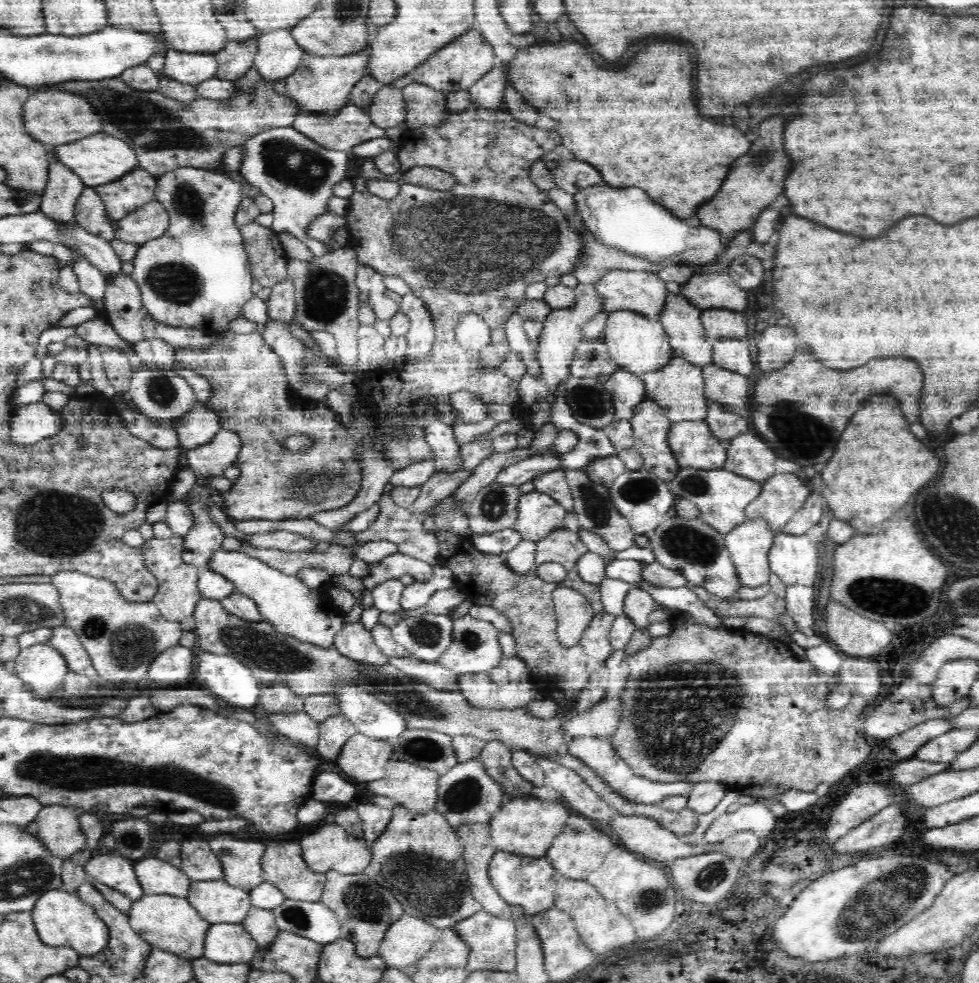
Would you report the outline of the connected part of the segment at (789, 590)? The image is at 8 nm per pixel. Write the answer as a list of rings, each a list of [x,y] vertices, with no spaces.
[[[790,585],[786,588],[786,614],[794,619],[797,627],[810,628],[814,624],[814,587],[806,587],[802,585]]]

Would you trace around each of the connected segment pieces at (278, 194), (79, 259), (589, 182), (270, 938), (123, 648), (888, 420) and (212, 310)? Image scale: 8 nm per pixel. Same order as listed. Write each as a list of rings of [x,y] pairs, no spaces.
[[[294,127],[270,128],[270,130],[255,135],[241,146],[246,151],[239,173],[246,178],[250,185],[258,188],[261,194],[273,200],[272,215],[274,215],[274,222],[271,229],[276,233],[286,231],[293,234],[306,244],[310,252],[316,256],[332,252],[331,245],[324,245],[319,240],[309,236],[309,227],[312,226],[314,220],[329,212],[329,203],[334,196],[332,193],[333,186],[348,178],[347,166],[349,159],[352,157],[350,152],[322,147],[316,141],[304,136],[304,133],[298,132],[298,129]]]
[[[75,253],[73,269],[76,277],[78,277],[79,293],[85,294],[90,298],[97,316],[103,316],[107,279],[98,271],[96,266],[82,257],[80,253]]]
[[[576,159],[556,161],[550,172],[554,176],[555,186],[573,195],[579,190],[600,184],[603,180],[596,168]]]
[[[250,907],[248,916],[243,920],[242,925],[253,936],[259,948],[264,949],[274,942],[274,938],[280,932],[274,913],[265,908]]]
[[[76,571],[56,572],[49,582],[60,593],[60,608],[64,611],[65,628],[72,628],[90,656],[101,680],[144,680],[149,667],[168,648],[179,645],[182,628],[174,620],[162,617],[157,604],[150,601],[126,600],[114,583]]]
[[[874,393],[861,404],[860,410],[848,422],[844,434],[840,436],[834,456],[822,470],[822,480],[826,484],[825,504],[828,502],[832,514],[840,520],[846,520],[850,526],[856,526],[858,532],[870,534],[880,532],[880,524],[888,520],[896,510],[900,510],[918,490],[922,490],[938,472],[940,460],[936,454],[926,448],[914,434],[910,434],[910,424],[904,420],[897,397],[886,393]]]
[[[190,167],[176,168],[157,178],[157,185],[155,186],[155,200],[159,204],[162,204],[162,207],[168,212],[170,225],[164,236],[160,236],[160,238],[139,245],[139,248],[132,260],[133,272],[130,275],[138,284],[139,290],[141,291],[141,301],[146,307],[146,310],[150,313],[150,316],[153,316],[154,320],[157,320],[162,324],[175,327],[196,327],[202,329],[202,332],[216,336],[224,335],[228,332],[230,323],[241,316],[243,305],[245,305],[255,295],[251,289],[253,277],[251,274],[248,255],[246,254],[246,249],[243,245],[243,236],[241,235],[239,226],[235,221],[239,205],[242,203],[243,198],[242,185],[215,171]]]

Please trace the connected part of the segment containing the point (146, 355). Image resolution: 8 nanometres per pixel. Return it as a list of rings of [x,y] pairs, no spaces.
[[[149,338],[135,342],[132,350],[142,359],[146,367],[172,369],[177,365],[177,350],[162,339]]]

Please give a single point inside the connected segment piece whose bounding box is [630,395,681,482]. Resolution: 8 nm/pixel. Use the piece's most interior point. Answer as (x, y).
(650, 426)

